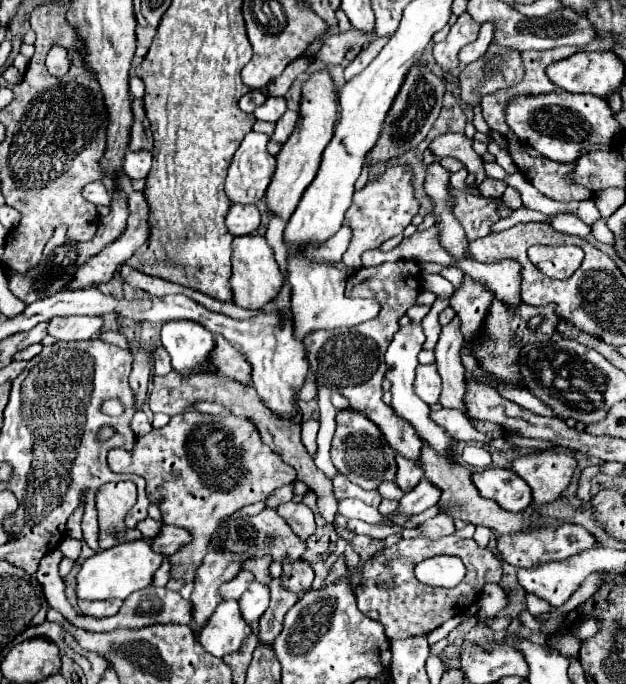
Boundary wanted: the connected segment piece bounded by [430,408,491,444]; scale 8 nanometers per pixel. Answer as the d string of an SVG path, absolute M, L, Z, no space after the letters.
M442 408L430 416L438 426L442 426L454 440L466 440L466 442L478 442L488 444L491 438L485 434L476 432L476 428L470 424L466 416L460 414L460 410L448 410Z

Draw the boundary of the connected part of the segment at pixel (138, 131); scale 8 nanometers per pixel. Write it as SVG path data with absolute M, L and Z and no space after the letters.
M132 100L132 126L130 126L130 142L128 150L152 150L152 130L150 122L144 114L144 102Z

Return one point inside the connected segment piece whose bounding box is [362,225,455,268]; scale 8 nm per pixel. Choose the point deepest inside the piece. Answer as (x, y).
(423, 246)

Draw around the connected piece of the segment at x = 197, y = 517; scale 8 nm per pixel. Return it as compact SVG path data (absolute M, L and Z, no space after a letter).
M188 410L184 414L172 416L164 428L160 430L154 428L150 434L138 436L132 450L112 448L108 452L108 466L112 472L124 472L126 466L128 472L142 476L146 480L148 500L158 504L162 512L162 522L184 526L192 534L192 542L184 546L184 550L170 556L174 570L172 570L172 582L168 582L166 588L174 592L178 592L184 584L194 582L196 570L202 564L204 554L208 552L208 542L218 530L222 518L238 512L248 504L266 500L276 488L290 484L296 478L296 470L284 464L280 454L276 454L272 448L268 448L262 442L258 428L248 418L234 416L234 414L212 416L212 414L202 414L198 410Z

